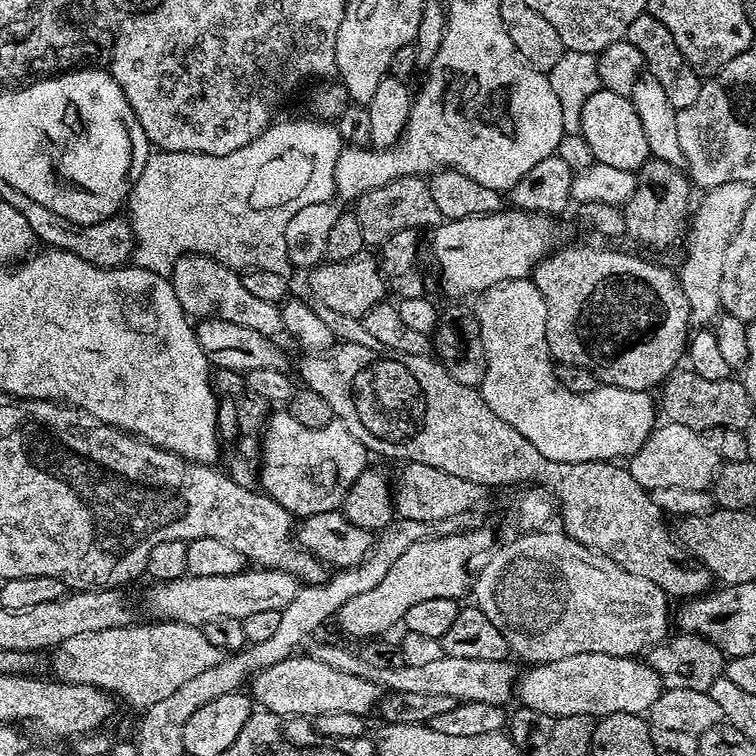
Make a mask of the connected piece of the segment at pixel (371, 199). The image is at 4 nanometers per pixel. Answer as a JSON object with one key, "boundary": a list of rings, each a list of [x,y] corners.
{"boundary":[[[405,174],[395,180],[386,182],[386,186],[378,186],[374,190],[364,192],[355,201],[354,214],[364,231],[365,241],[369,245],[383,245],[390,234],[398,234],[398,230],[432,230],[441,223],[442,217],[434,197],[430,194],[428,180],[420,174]]]}

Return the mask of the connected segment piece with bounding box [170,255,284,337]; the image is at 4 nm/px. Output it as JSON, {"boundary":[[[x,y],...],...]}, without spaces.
{"boundary":[[[210,256],[179,257],[174,262],[170,279],[174,286],[174,294],[178,294],[178,302],[189,317],[208,318],[215,314],[221,320],[246,326],[250,330],[258,330],[264,336],[270,337],[275,337],[276,331],[279,333],[284,327],[277,305],[262,302],[262,298],[254,298],[254,294],[246,290],[243,279],[233,269],[220,264]]]}

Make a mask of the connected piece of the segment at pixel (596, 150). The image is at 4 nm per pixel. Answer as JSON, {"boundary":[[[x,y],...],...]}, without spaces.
{"boundary":[[[603,90],[590,94],[590,98],[586,98],[586,106],[582,106],[579,135],[586,138],[595,163],[639,173],[640,167],[650,159],[638,110],[634,110],[631,99],[622,94]]]}

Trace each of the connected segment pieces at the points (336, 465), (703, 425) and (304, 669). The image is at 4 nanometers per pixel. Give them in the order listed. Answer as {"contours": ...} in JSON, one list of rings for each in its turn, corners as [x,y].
{"contours":[[[[276,410],[268,417],[267,425],[262,433],[262,459],[259,470],[259,487],[265,496],[271,498],[278,506],[291,512],[293,517],[303,518],[335,512],[343,505],[346,494],[358,477],[369,467],[370,453],[346,426],[333,422],[321,428],[302,426],[302,422],[294,422],[287,410]]],[[[677,370],[664,381],[660,394],[658,404],[667,423],[690,426],[690,430],[701,434],[707,434],[712,428],[743,430],[754,418],[750,394],[746,394],[743,383],[736,378],[713,382],[707,378],[698,378],[698,374],[690,370]]],[[[293,654],[282,662],[277,662],[268,669],[262,669],[250,680],[250,695],[257,705],[265,712],[273,712],[279,716],[302,716],[315,718],[322,714],[358,714],[362,717],[369,715],[368,711],[375,709],[382,699],[382,689],[379,684],[366,679],[365,676],[342,674],[342,670],[334,670],[334,666],[326,666],[311,654]]]]}

